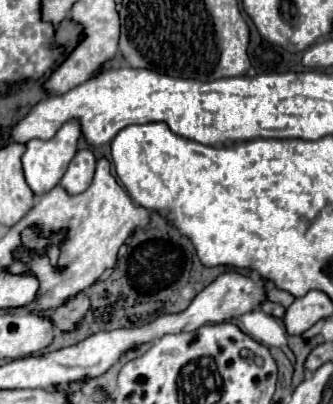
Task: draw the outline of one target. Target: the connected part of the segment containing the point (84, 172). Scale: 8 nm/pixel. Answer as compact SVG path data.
M80 149L74 159L70 161L60 185L68 191L68 193L82 193L88 189L88 185L92 183L94 177L94 167L96 167L96 159L92 155L90 149Z

